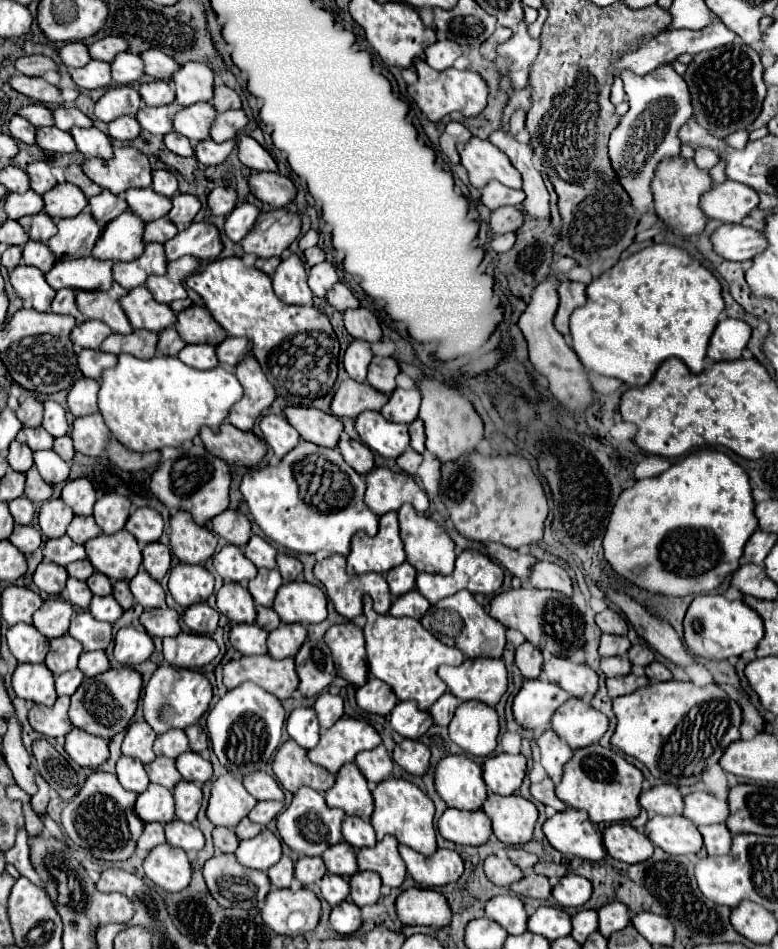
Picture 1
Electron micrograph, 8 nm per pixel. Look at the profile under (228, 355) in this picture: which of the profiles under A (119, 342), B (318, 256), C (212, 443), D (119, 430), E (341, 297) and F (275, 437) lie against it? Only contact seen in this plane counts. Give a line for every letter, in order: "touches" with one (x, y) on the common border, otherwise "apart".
A: apart
B: apart
C: apart
D: touches (226, 367)
E: apart
F: apart

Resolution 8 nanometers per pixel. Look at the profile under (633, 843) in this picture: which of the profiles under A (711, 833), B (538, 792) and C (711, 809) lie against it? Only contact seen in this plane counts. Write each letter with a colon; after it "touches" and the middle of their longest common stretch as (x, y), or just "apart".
A: apart
B: apart
C: apart

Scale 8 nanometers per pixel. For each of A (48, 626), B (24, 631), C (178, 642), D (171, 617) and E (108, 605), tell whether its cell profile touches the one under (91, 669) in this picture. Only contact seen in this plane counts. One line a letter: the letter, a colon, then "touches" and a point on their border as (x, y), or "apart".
A: apart
B: apart
C: apart
D: apart
E: apart

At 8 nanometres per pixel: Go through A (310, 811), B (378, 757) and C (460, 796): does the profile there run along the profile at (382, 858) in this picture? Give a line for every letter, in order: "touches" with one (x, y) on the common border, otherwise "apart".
A: apart
B: apart
C: apart

